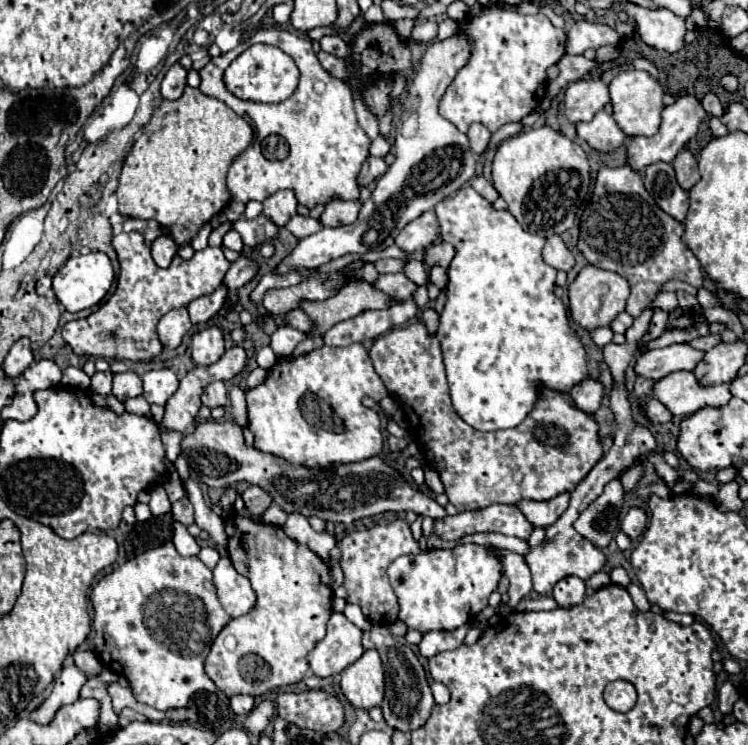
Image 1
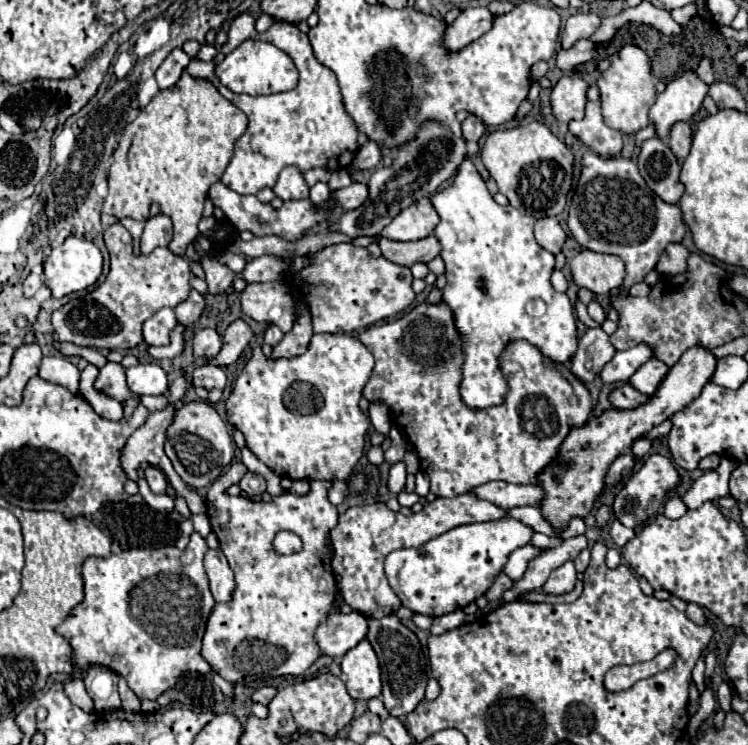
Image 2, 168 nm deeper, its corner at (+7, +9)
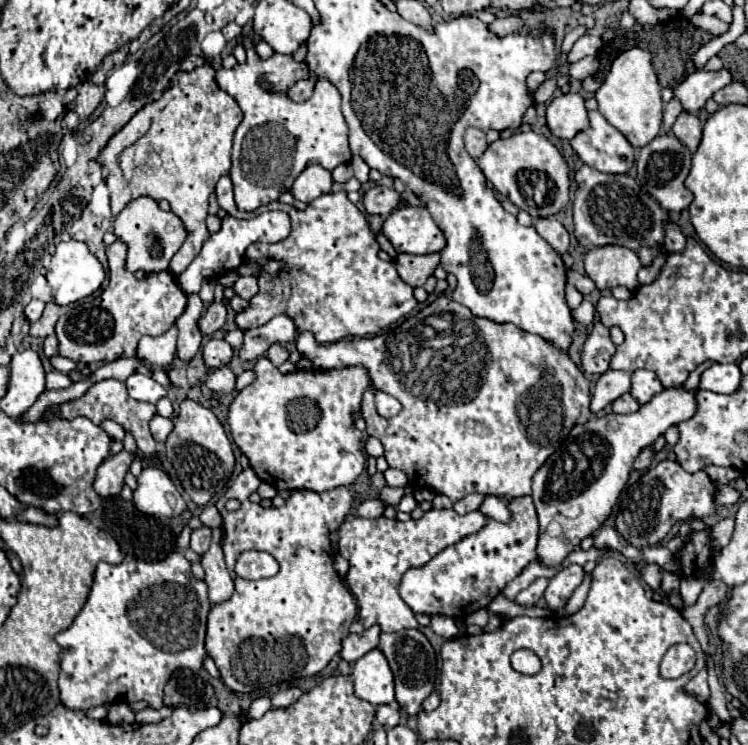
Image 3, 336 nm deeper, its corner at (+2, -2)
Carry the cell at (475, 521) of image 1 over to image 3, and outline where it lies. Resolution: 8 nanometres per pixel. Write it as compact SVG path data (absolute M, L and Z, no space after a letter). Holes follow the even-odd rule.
M429 509L427 513L423 513L421 519L417 521L407 521L401 523L397 519L385 519L385 517L377 517L377 519L361 519L361 517L353 517L351 521L345 519L343 525L339 527L339 553L349 561L349 571L347 571L347 587L353 593L357 605L359 605L359 623L369 629L371 625L381 625L381 629L385 633L397 633L403 629L411 629L411 627L419 627L415 613L409 609L409 605L401 599L399 595L399 581L405 575L405 571L409 571L411 567L423 567L425 563L429 563L437 553L441 553L445 547L461 541L467 535L477 533L483 525L487 523L487 517L479 511L473 511L469 515L457 515L453 509Z

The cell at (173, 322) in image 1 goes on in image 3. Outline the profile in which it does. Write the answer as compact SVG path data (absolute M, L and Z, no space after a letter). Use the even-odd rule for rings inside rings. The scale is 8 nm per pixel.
M173 325L167 333L159 337L143 337L139 341L135 357L151 367L165 367L175 357L175 343L177 343L177 327Z

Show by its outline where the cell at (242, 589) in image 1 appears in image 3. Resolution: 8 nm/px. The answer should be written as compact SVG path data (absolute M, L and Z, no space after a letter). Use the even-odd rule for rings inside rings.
M221 528L212 529L211 547L201 557L211 603L223 603L233 595L233 579L225 567L225 559L223 559L223 551L221 551L222 536Z

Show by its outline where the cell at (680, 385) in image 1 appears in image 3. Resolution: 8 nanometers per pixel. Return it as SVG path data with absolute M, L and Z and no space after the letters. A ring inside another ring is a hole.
M637 369L631 373L631 395L633 395L633 399L637 399L637 403L647 403L661 391L663 391L663 387L661 387L657 375L653 375L653 371Z

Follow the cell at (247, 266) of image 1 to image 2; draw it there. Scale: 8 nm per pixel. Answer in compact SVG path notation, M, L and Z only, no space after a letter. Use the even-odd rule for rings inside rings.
M206 256L202 260L202 268L204 268L204 274L206 274L206 284L208 284L208 290L212 294L224 294L226 288L232 284L234 280L234 272L220 264L216 258L210 258Z

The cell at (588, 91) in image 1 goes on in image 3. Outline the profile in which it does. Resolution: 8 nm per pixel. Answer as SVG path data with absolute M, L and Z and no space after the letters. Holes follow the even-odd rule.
M565 93L547 105L547 127L557 139L573 139L589 127L587 109L579 93Z

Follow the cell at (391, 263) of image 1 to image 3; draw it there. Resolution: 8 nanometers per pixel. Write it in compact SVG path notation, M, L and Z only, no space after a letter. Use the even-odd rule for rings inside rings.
M399 253L399 257L395 259L395 267L399 277L411 285L411 287L423 287L423 283L427 281L427 277L433 275L435 267L439 265L439 253L431 253L431 255L407 255L407 253Z

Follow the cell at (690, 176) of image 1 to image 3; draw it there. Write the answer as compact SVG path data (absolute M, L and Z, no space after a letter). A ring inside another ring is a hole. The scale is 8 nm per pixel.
M681 111L671 129L673 129L673 135L679 137L691 151L695 151L697 145L701 143L701 129L703 127L701 127L699 117L693 113Z

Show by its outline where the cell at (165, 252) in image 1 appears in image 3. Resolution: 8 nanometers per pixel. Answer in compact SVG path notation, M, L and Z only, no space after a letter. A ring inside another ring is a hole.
M137 197L133 199L115 219L113 219L113 233L119 241L127 245L127 271L135 273L143 269L145 273L165 271L169 267L171 257L179 251L183 245L187 231L185 225L173 211L163 211L155 199L149 197Z

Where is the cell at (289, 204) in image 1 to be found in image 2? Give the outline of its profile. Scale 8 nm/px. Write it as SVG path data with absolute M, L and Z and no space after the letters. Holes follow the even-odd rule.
M288 166L280 172L280 178L278 182L274 184L274 194L282 200L282 202L288 202L288 200L302 200L302 198L308 198L308 186L302 178L302 174L294 168L294 166Z

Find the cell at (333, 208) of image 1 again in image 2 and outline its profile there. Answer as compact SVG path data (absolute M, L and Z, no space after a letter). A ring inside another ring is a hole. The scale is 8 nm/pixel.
M352 182L350 186L336 190L332 194L332 200L338 202L338 206L344 208L344 210L354 210L354 208L358 208L366 200L366 196L368 196L368 186Z

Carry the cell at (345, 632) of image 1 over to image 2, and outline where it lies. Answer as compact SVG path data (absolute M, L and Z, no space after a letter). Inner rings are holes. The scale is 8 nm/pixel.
M336 600L328 618L316 628L314 640L322 654L330 658L340 658L348 650L352 650L360 640L364 640L368 632L366 616L360 612L344 614L340 610L340 602Z

